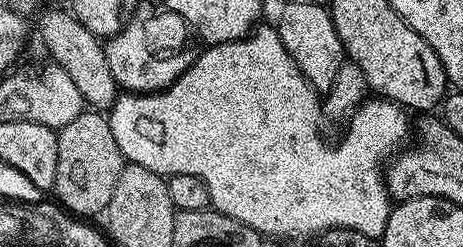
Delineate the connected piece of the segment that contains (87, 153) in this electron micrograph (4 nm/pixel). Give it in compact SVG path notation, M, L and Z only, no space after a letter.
M85 111L78 119L66 123L66 127L58 130L58 175L54 186L55 200L68 213L80 219L92 219L95 213L103 214L110 203L110 195L114 195L114 187L118 187L118 175L122 175L126 162L118 142L114 140L114 131L110 131L107 116L100 111Z

